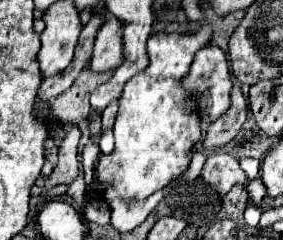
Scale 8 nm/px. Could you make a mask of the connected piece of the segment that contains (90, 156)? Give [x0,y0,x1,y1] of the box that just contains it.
[82,142,100,186]

